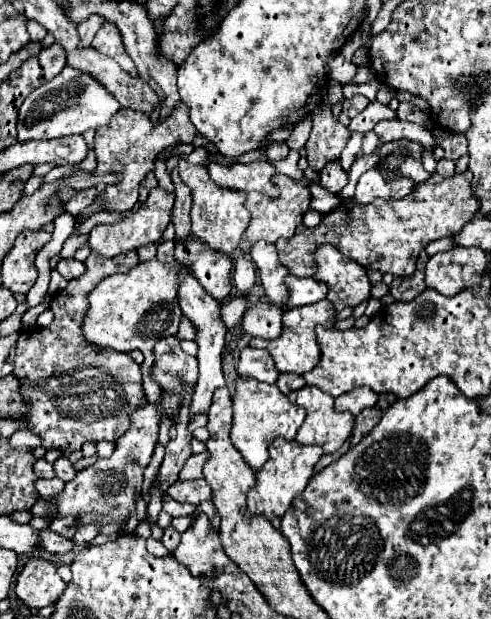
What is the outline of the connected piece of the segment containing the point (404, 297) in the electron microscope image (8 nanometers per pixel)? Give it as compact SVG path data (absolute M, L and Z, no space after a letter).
M423 251L417 259L417 271L411 277L395 277L393 279L391 295L397 301L411 301L427 289L427 285L425 285L425 265L427 265L427 261L429 261L429 257Z

